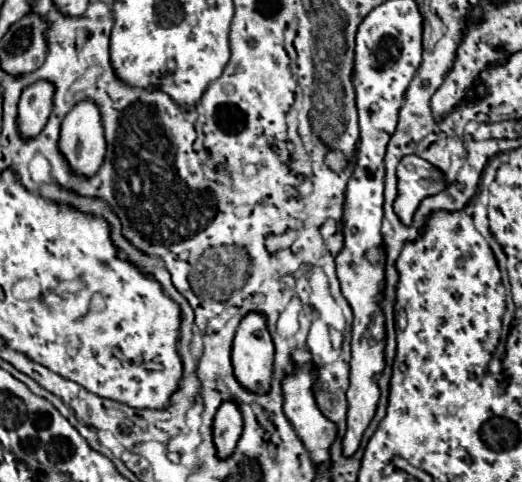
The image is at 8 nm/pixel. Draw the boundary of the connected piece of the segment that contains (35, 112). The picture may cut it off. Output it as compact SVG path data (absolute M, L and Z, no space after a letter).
M44 80L24 88L18 102L18 116L16 116L16 124L22 140L30 140L38 136L46 126L52 110L52 92L54 92L52 84Z

